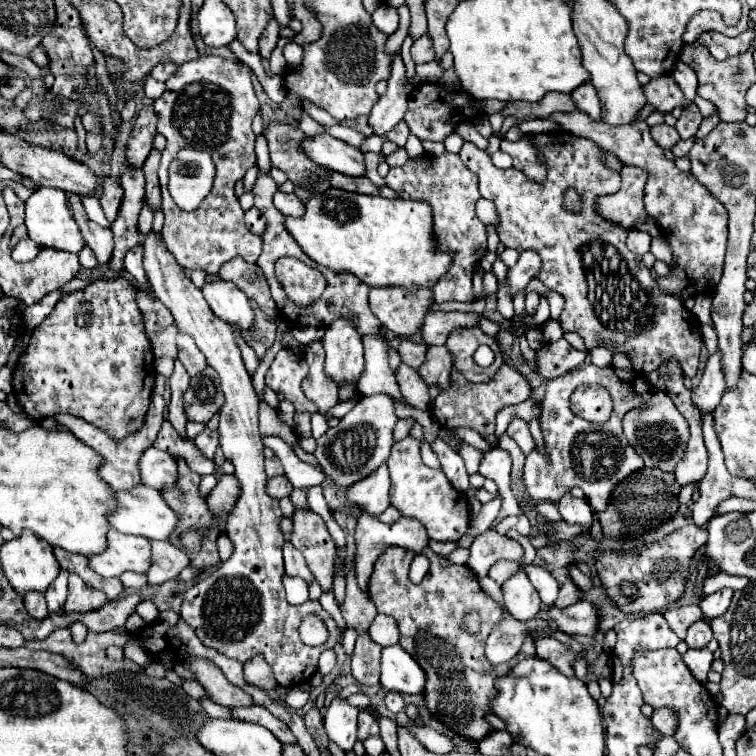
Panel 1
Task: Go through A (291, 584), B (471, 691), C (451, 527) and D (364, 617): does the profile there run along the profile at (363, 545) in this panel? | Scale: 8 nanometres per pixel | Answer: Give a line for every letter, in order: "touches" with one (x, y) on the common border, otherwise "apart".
A: apart
B: touches (383, 553)
C: touches (420, 523)
D: touches (357, 581)

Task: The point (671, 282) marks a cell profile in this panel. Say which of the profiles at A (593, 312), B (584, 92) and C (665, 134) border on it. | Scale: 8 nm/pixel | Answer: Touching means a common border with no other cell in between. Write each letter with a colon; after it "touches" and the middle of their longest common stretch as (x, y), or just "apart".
A: touches (582, 137)
B: touches (587, 115)
C: touches (653, 139)

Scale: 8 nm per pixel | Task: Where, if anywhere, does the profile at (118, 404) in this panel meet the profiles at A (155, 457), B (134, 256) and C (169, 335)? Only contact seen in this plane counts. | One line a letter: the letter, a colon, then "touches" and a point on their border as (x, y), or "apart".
A: apart
B: touches (132, 279)
C: touches (151, 347)

